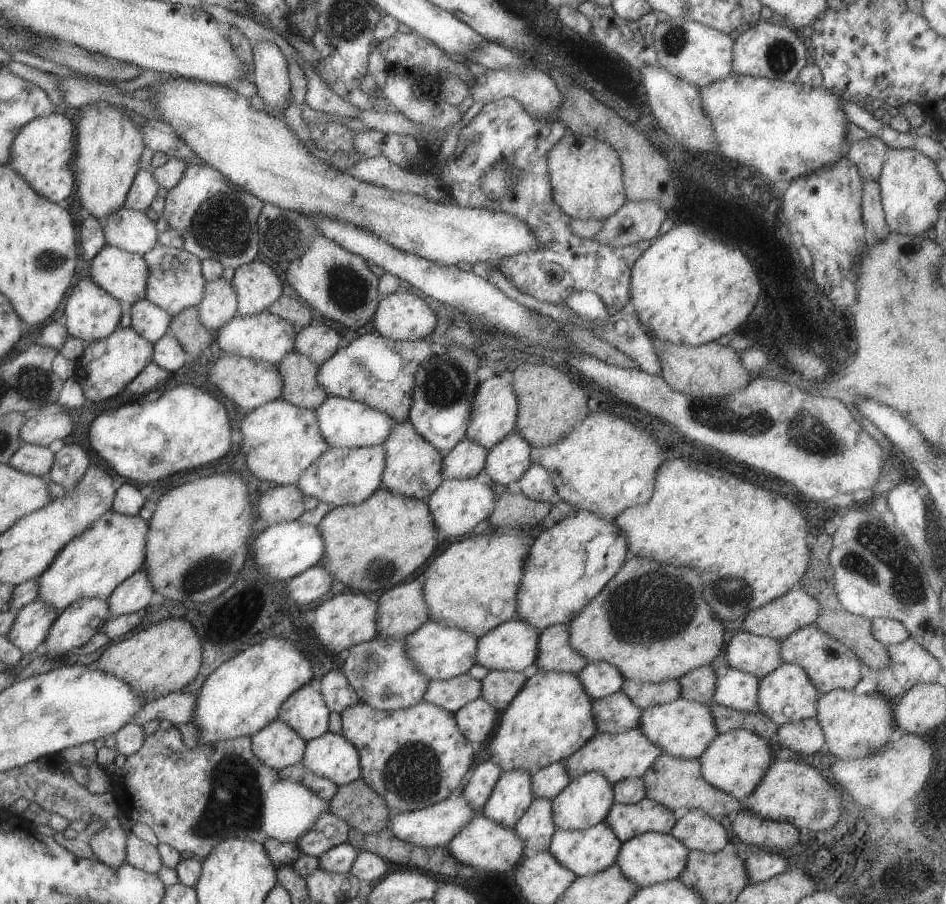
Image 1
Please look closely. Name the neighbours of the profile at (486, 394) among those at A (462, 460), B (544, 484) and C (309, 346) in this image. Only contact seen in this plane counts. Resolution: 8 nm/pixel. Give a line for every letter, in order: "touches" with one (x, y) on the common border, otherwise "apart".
A: touches (477, 443)
B: apart
C: apart

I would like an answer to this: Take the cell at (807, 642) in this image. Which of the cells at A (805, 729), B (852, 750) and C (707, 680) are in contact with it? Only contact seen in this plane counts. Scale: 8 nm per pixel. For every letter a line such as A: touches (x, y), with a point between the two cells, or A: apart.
A: apart
B: touches (834, 689)
C: apart

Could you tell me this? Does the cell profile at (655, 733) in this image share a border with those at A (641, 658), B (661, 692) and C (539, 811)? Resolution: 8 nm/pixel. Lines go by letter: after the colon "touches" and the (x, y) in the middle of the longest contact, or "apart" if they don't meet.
A: apart
B: touches (660, 703)
C: apart

